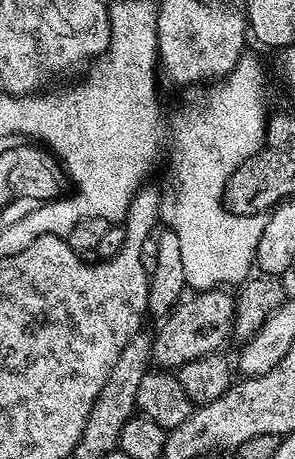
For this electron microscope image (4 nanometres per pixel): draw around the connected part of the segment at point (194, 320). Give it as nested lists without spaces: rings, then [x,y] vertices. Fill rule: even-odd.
[[[225,289],[198,291],[177,304],[160,320],[161,328],[152,336],[152,362],[161,369],[176,369],[204,355],[222,350],[221,346],[233,334],[234,296]]]

